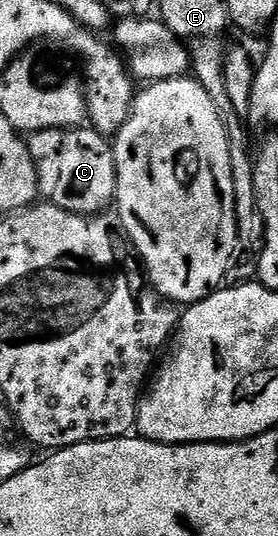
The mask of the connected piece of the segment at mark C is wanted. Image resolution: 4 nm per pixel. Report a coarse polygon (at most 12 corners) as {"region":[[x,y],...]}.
{"region":[[90,126],[30,133],[44,201],[112,207],[112,141]]}

